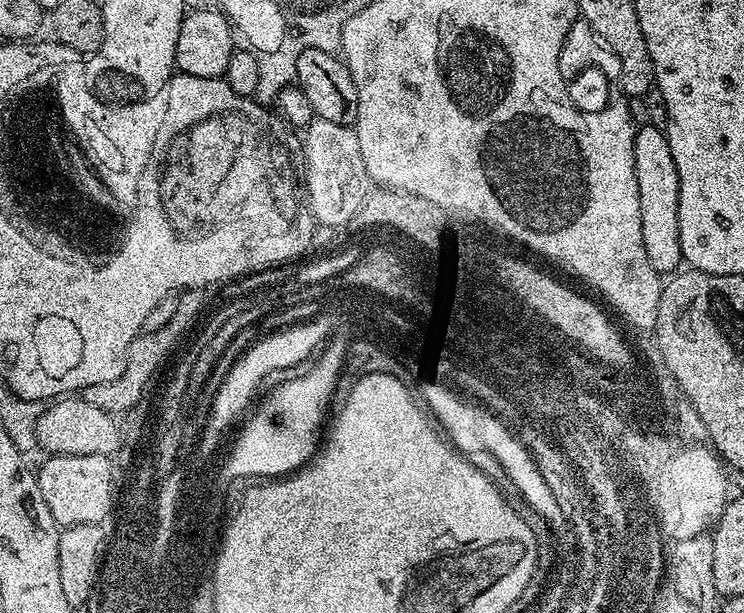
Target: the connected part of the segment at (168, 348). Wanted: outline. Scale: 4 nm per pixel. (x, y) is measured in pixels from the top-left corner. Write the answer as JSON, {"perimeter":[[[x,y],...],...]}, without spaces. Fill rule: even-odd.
{"perimeter":[[[184,290],[179,293],[176,300],[176,309],[170,318],[161,328],[153,328],[147,334],[141,334],[130,346],[128,351],[128,365],[122,374],[114,382],[98,382],[98,386],[90,386],[86,390],[86,398],[92,404],[104,405],[104,408],[126,408],[136,401],[137,397],[144,393],[144,389],[150,383],[154,370],[162,362],[162,358],[169,352],[176,352],[173,347],[173,340],[182,337],[184,332],[192,328],[192,319],[200,312],[200,303],[204,300],[205,293],[200,290]]]}

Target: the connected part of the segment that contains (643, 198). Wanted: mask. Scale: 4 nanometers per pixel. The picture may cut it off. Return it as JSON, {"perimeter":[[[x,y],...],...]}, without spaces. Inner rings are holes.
{"perimeter":[[[653,124],[637,127],[636,136],[634,137],[634,178],[638,178],[638,194],[640,195],[640,205],[642,206],[642,246],[646,246],[646,258],[650,258],[650,266],[654,266],[656,272],[661,274],[675,273],[682,264],[680,243],[678,242],[678,190],[680,189],[680,179],[678,178],[678,166],[674,166],[674,154],[670,154],[670,142],[665,129],[656,128]]]}

